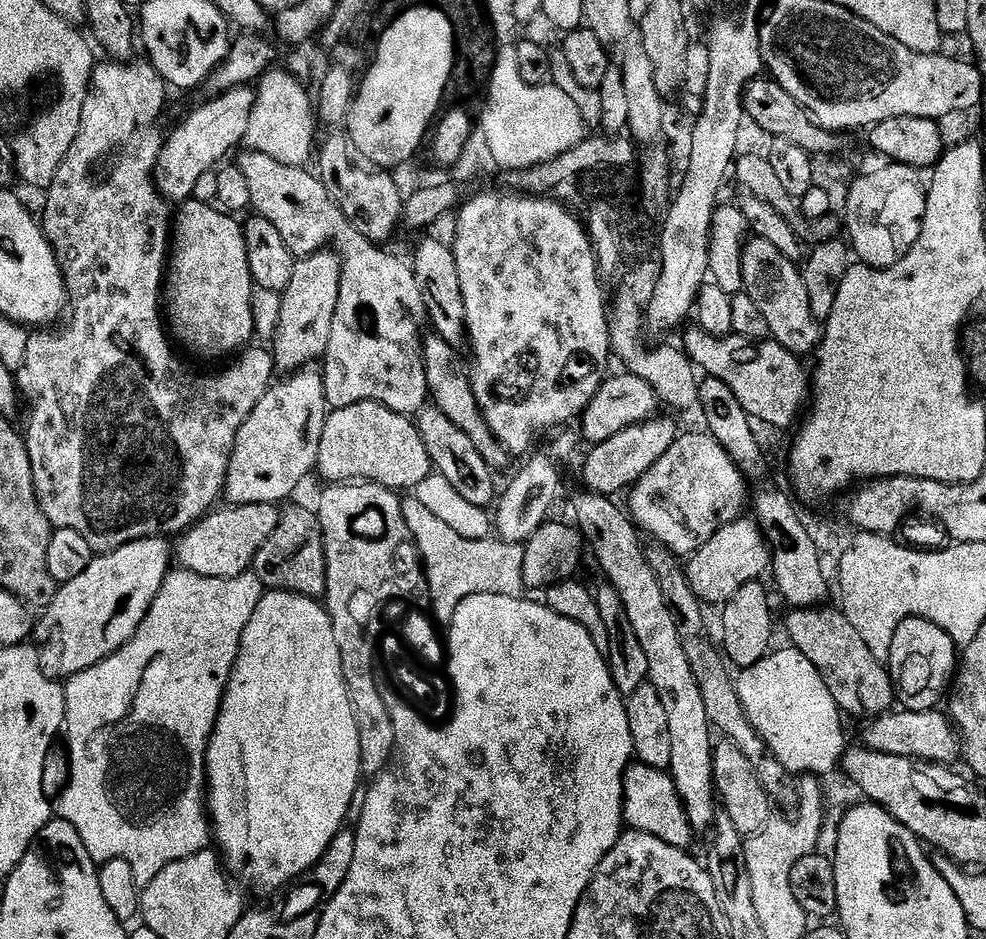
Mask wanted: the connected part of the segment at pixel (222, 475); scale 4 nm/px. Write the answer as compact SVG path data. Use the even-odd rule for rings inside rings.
M136 58L131 62L100 62L92 69L92 81L88 87L86 102L82 102L82 122L78 126L78 134L70 145L66 158L62 158L62 166L58 166L54 182L46 190L45 196L48 197L44 200L44 220L42 216L44 237L50 242L58 266L64 275L66 304L70 309L70 315L67 317L68 325L65 328L57 327L55 330L33 331L26 342L26 358L22 358L22 366L14 372L16 387L26 405L26 412L28 408L28 429L23 429L22 435L34 474L38 502L46 518L52 523L53 529L78 530L78 534L82 534L82 538L90 542L93 553L96 554L113 552L118 550L118 546L126 546L147 536L159 536L163 532L183 533L197 520L204 519L213 511L218 504L216 499L219 496L221 499L226 492L228 467L234 442L238 438L238 430L242 430L246 418L250 418L254 406L262 402L262 398L278 376L276 357L264 346L258 346L262 348L248 346L243 349L240 357L244 357L241 360L234 361L229 368L224 368L221 372L203 376L200 372L187 372L183 362L172 353L172 348L168 345L170 336L166 331L165 321L163 319L160 321L160 314L162 318L162 285L166 280L166 261L170 253L170 210L168 214L170 204L156 191L154 175L166 139L165 129L160 129L159 124L164 116L164 107L168 104L168 92L170 93L169 85L157 74L153 64L144 58ZM115 152L117 152L116 161L113 162L108 177L99 184L92 177L92 171L95 170L96 164L102 163L107 156L112 156Z

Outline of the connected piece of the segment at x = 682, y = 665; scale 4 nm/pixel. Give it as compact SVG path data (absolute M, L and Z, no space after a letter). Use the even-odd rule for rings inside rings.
M587 490L581 493L576 500L575 527L580 529L580 535L583 536L591 555L592 552L596 555L596 560L600 563L601 570L604 571L603 579L611 584L614 590L618 590L618 598L622 598L622 606L626 606L630 626L634 626L634 634L638 634L638 643L646 654L647 683L652 684L654 690L658 690L658 698L662 698L662 707L666 709L666 723L670 726L670 747L674 749L670 753L672 781L676 783L676 789L682 798L686 814L690 818L693 833L707 833L718 815L718 797L712 782L714 729L706 714L706 702L702 702L702 690L698 690L698 678L694 678L694 670L690 670L690 658L686 658L686 650L683 649L678 629L674 626L665 599L662 598L658 578L650 568L650 562L647 561L646 544L643 544L645 541L642 539L640 529L636 527L631 515L621 505L620 509L615 504L617 502L615 499Z

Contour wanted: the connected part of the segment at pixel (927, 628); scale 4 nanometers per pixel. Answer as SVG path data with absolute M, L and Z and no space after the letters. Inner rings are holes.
M911 616L894 630L894 646L890 646L886 667L898 689L899 703L904 703L901 705L910 712L931 712L939 705L936 703L940 699L940 703L945 699L953 683L958 667L958 649L946 630L920 616Z

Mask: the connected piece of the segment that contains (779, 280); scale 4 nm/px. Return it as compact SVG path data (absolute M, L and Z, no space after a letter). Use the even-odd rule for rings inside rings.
M752 236L744 245L742 254L743 295L754 298L764 317L768 334L772 340L780 343L799 358L807 358L820 347L822 339L821 325L812 316L810 298L806 295L804 273L797 261L786 258L766 238Z

